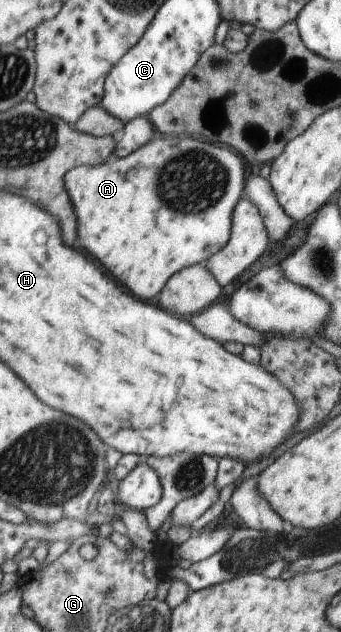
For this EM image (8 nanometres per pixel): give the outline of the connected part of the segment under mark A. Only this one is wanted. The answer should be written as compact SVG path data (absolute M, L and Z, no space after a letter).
M168 135L152 139L130 155L109 163L75 167L65 175L64 185L77 211L77 219L81 219L81 243L85 243L123 287L129 287L139 299L149 301L158 298L177 271L206 264L217 251L225 248L232 238L232 219L245 187L245 165L227 145L213 145L197 136Z

